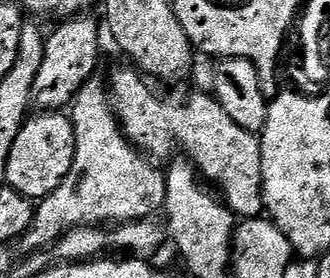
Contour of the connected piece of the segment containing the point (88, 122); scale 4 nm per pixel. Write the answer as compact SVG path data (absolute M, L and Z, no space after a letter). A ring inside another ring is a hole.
M92 79L86 81L85 84L79 88L78 93L75 95L75 100L69 109L69 116L71 119L71 126L75 129L75 162L73 167L69 171L69 175L61 183L61 187L57 187L57 191L53 191L47 197L42 198L38 202L37 208L35 210L35 222L29 227L29 231L21 239L21 246L23 245L22 252L24 254L33 253L40 249L48 249L51 245L55 244L57 239L61 239L63 233L67 233L70 229L76 229L82 225L93 225L96 227L107 227L112 223L122 223L124 221L140 221L146 217L154 218L155 213L164 208L167 204L167 178L165 176L164 170L162 168L156 167L144 154L140 153L134 145L128 141L127 137L123 133L123 130L119 127L119 121L115 117L115 112L111 109L111 102L109 100L108 90L105 88L104 82L103 85L99 82L99 79Z

